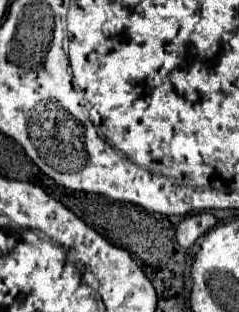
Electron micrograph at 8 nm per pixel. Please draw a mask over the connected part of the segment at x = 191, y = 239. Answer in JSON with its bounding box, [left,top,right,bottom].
[177,212,217,248]

